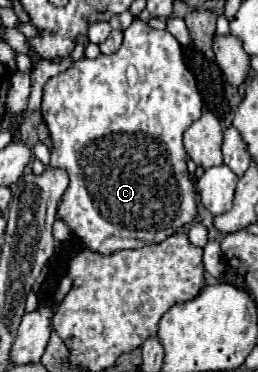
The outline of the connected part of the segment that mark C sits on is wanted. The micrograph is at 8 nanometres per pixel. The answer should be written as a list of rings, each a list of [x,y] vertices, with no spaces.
[[[134,19],[122,33],[124,41],[116,53],[74,61],[70,69],[46,83],[42,99],[42,117],[52,135],[50,165],[62,167],[70,175],[70,187],[56,217],[68,223],[84,247],[102,255],[138,247],[138,243],[160,243],[198,215],[182,145],[184,131],[202,115],[196,79],[186,67],[180,43],[168,31],[152,29],[142,19]]]

